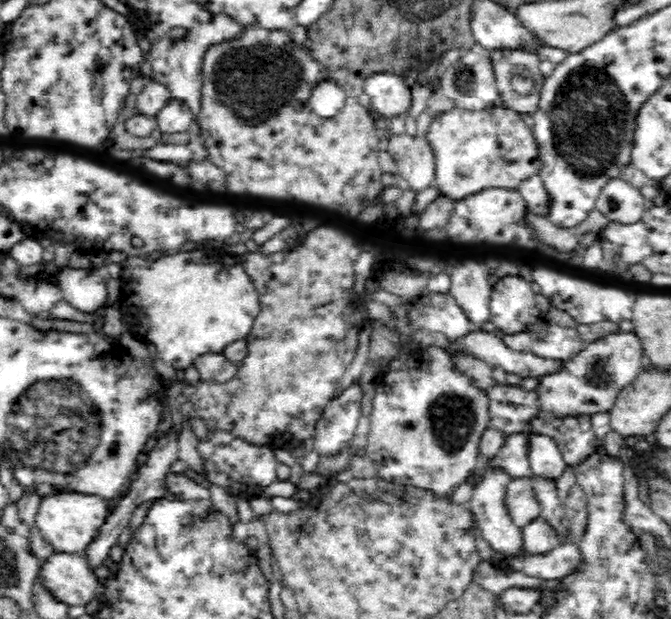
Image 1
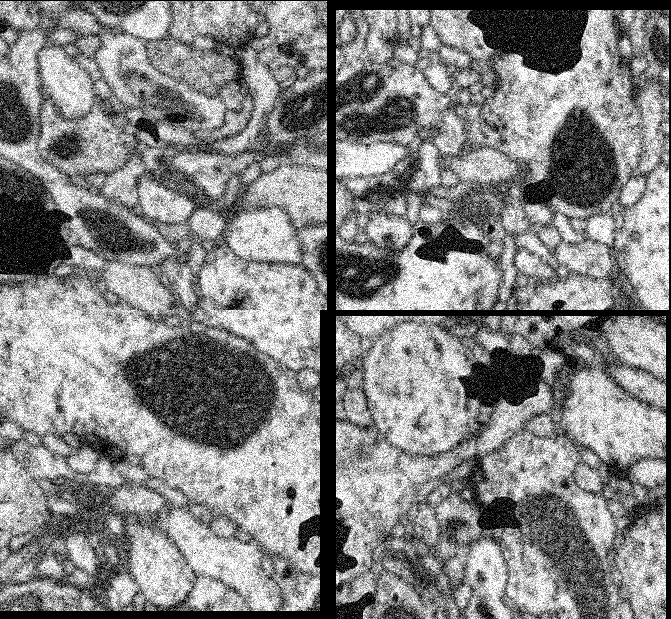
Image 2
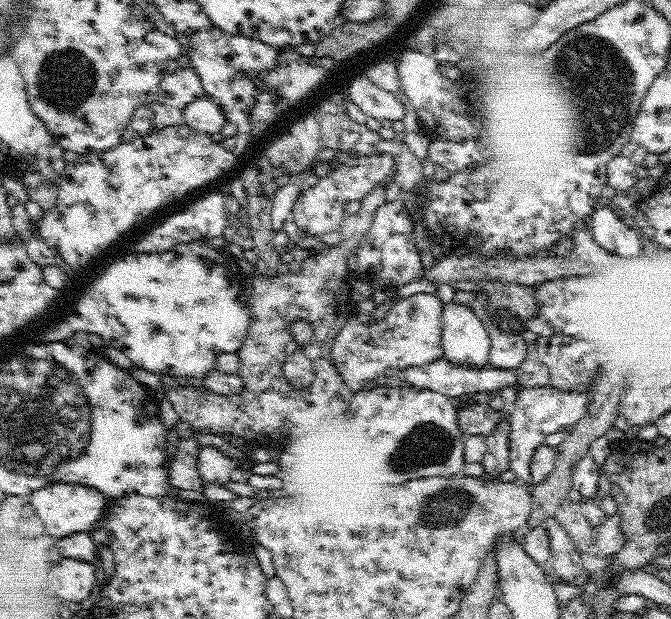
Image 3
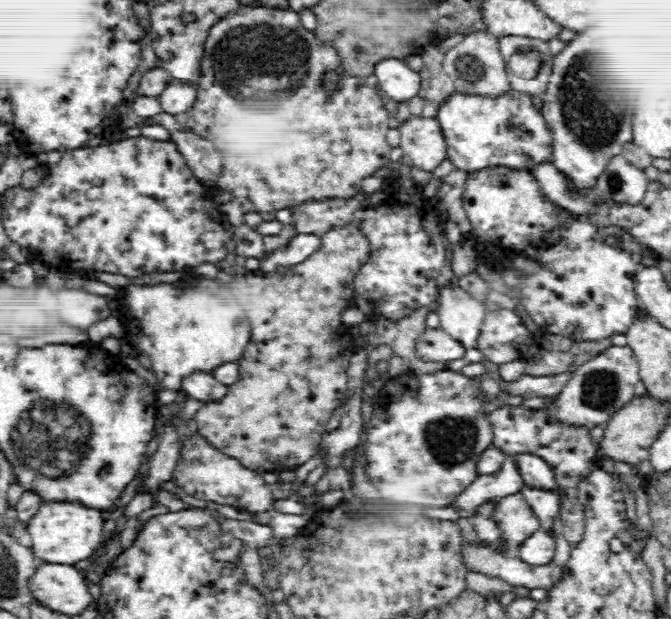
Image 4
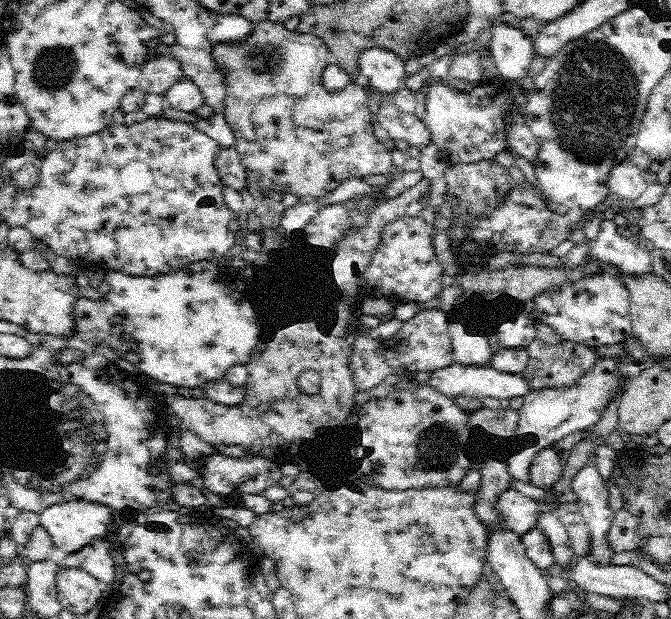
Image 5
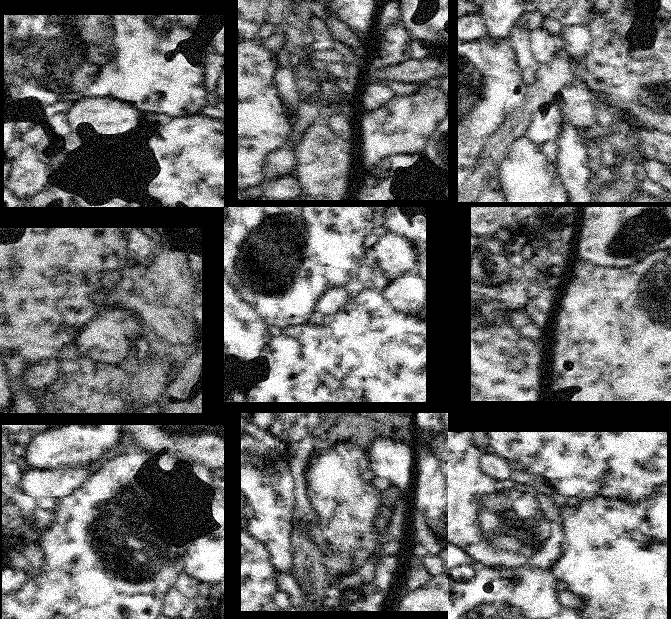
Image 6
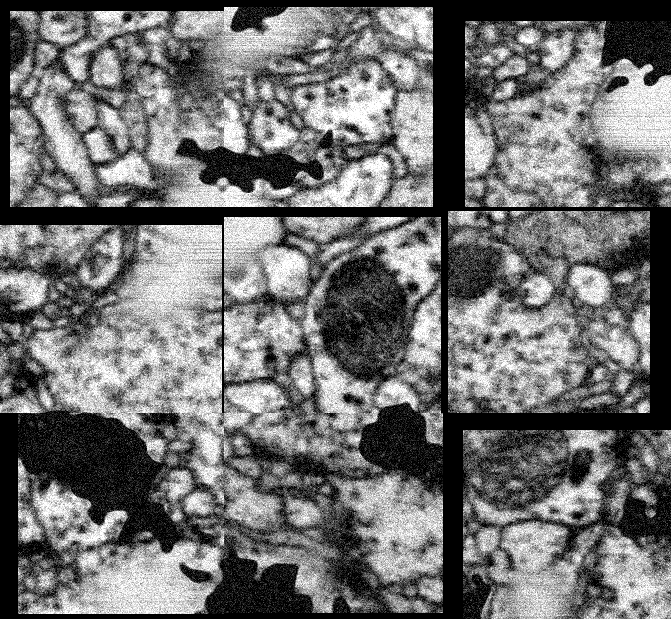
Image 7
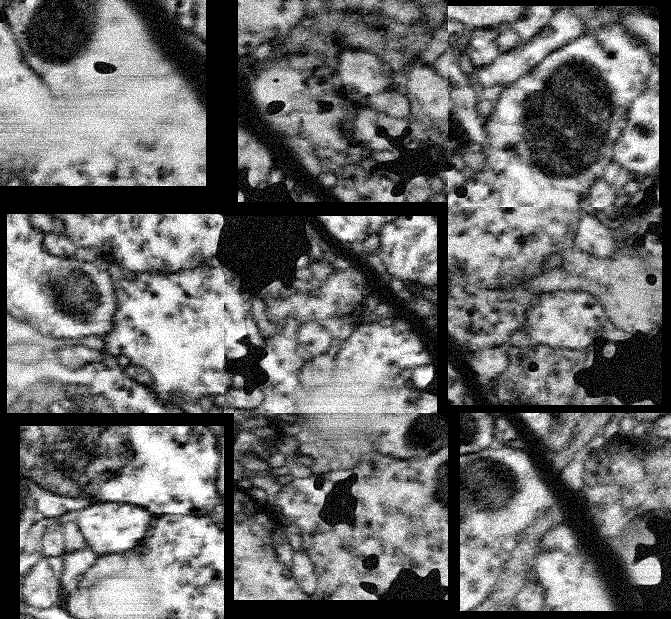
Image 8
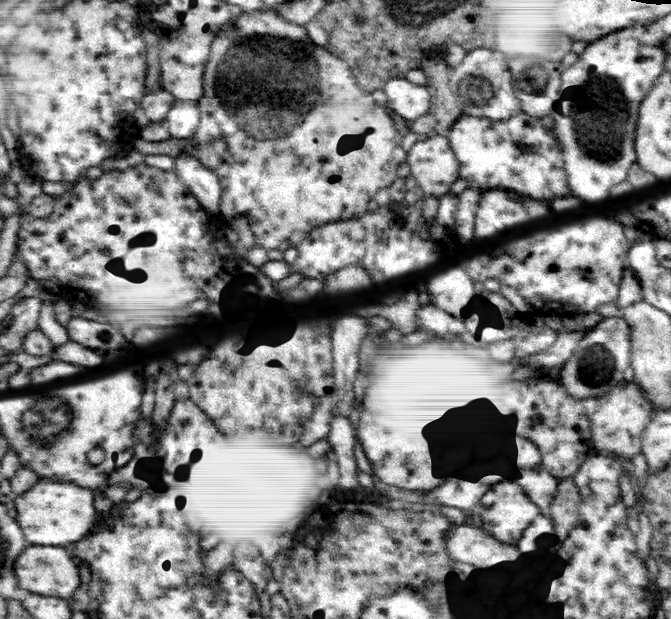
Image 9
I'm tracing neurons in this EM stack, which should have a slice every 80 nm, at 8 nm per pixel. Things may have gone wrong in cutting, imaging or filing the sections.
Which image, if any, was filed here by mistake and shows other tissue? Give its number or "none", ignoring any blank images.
2

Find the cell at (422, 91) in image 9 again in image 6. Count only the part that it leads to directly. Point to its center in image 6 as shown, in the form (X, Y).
(390, 459)

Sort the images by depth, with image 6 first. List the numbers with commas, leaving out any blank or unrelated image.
6, 8, 3, 5, 7, 1, 4, 9

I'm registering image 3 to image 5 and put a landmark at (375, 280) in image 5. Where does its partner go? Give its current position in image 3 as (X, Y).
(364, 267)

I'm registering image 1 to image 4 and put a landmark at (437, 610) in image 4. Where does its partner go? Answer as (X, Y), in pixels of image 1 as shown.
(438, 604)

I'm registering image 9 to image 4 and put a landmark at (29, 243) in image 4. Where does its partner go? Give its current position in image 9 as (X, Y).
(39, 272)

